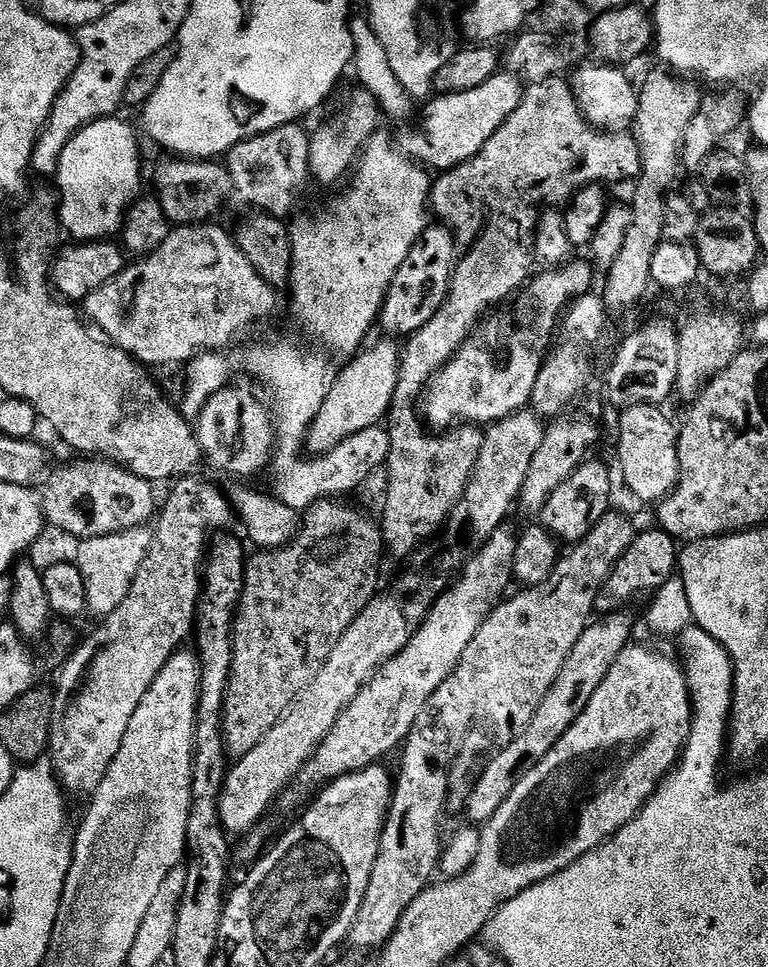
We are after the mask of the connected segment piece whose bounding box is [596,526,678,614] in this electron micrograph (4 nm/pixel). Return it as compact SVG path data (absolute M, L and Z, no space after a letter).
M659 526L637 531L634 542L618 558L614 570L606 578L603 589L596 597L596 612L607 614L621 611L631 600L639 598L643 592L655 594L667 580L673 579L678 572L678 544L671 534Z

